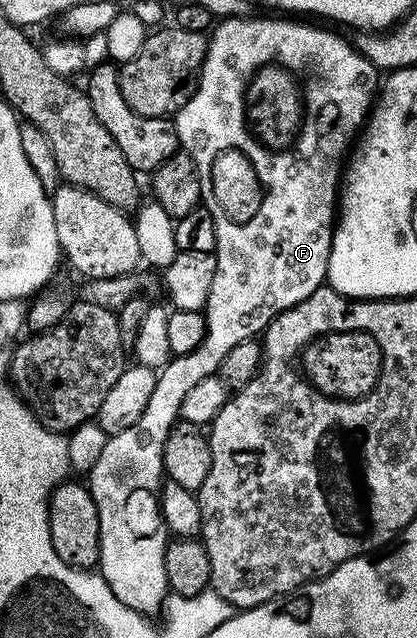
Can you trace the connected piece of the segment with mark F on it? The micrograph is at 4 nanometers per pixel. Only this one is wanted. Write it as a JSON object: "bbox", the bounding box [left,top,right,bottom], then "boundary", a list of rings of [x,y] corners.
{"bbox":[88,17,380,617],"boundary":[[[278,17],[282,19],[254,18],[223,19],[209,32],[206,59],[202,63],[202,72],[198,74],[198,88],[194,90],[188,102],[172,117],[181,150],[187,151],[192,157],[192,161],[196,161],[196,169],[200,173],[202,203],[208,209],[208,213],[212,213],[212,221],[216,221],[216,245],[213,250],[216,255],[216,277],[212,277],[212,289],[208,293],[208,301],[204,308],[206,339],[200,341],[200,345],[196,345],[196,349],[192,349],[192,353],[173,356],[157,372],[152,397],[148,399],[148,405],[144,407],[144,413],[140,413],[140,421],[136,421],[136,425],[128,425],[128,429],[124,429],[124,433],[109,436],[104,445],[104,450],[100,453],[99,459],[96,460],[96,465],[92,465],[92,469],[88,472],[88,486],[92,497],[96,501],[96,509],[100,517],[100,557],[98,558],[100,574],[112,589],[112,593],[116,593],[120,602],[128,609],[137,611],[143,617],[154,617],[150,615],[156,614],[157,611],[159,614],[163,610],[168,594],[166,574],[164,573],[164,553],[166,552],[168,535],[165,530],[160,529],[160,492],[164,482],[162,469],[164,441],[168,441],[168,433],[173,429],[174,424],[179,422],[184,397],[198,382],[204,381],[204,377],[215,374],[225,357],[232,349],[235,349],[236,345],[261,336],[265,332],[266,326],[277,315],[286,311],[292,305],[304,301],[304,297],[308,297],[317,287],[323,286],[327,282],[326,270],[328,269],[330,246],[334,240],[336,204],[340,199],[340,176],[344,171],[344,160],[347,158],[356,136],[363,130],[364,124],[367,122],[372,104],[376,99],[376,92],[380,87],[379,72],[355,49],[349,38],[341,39],[336,32],[325,31],[322,27],[313,27],[310,23],[293,23],[290,20],[293,18],[290,17]]]}

